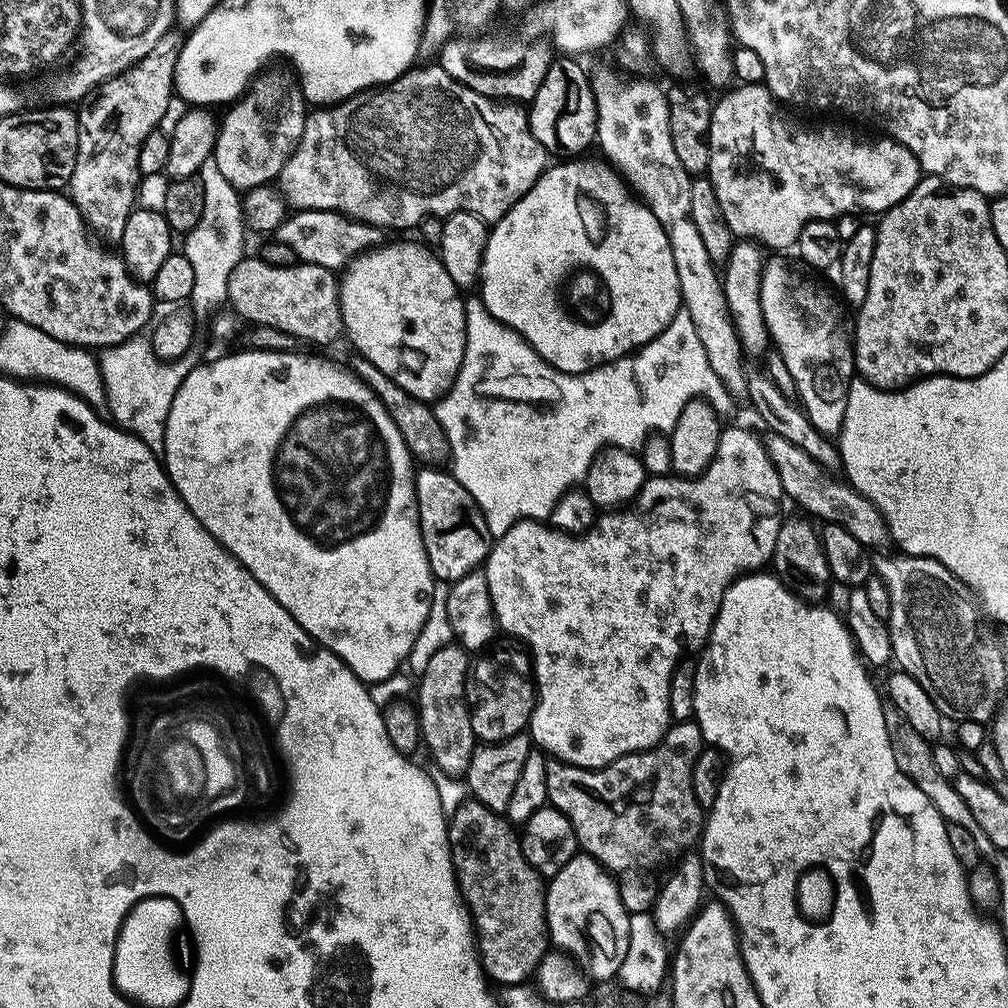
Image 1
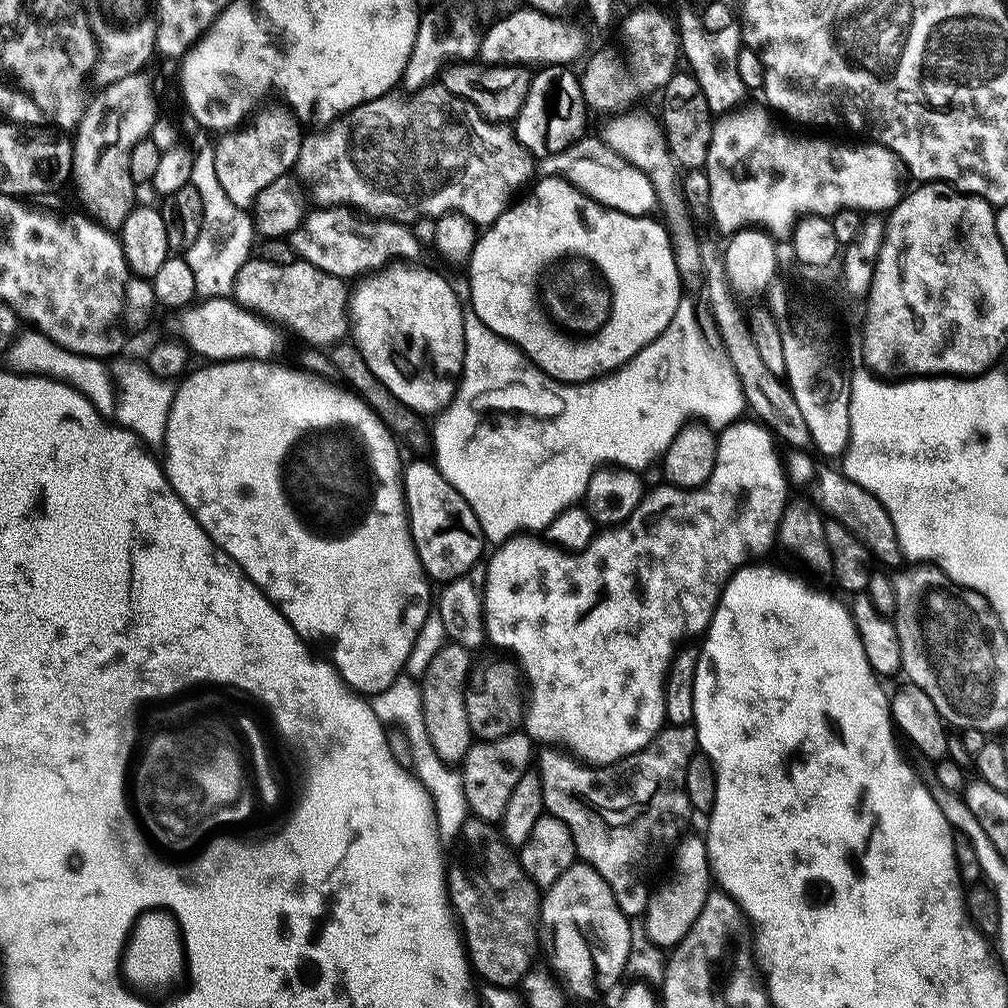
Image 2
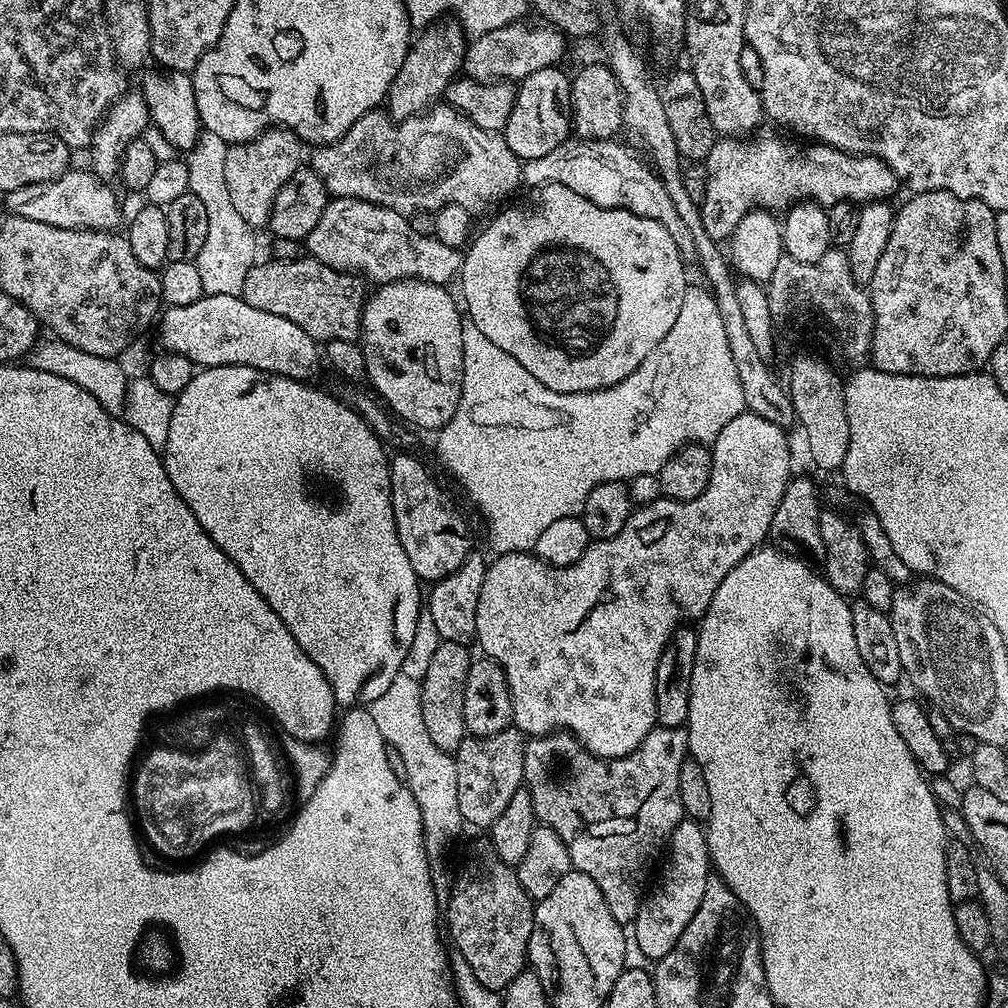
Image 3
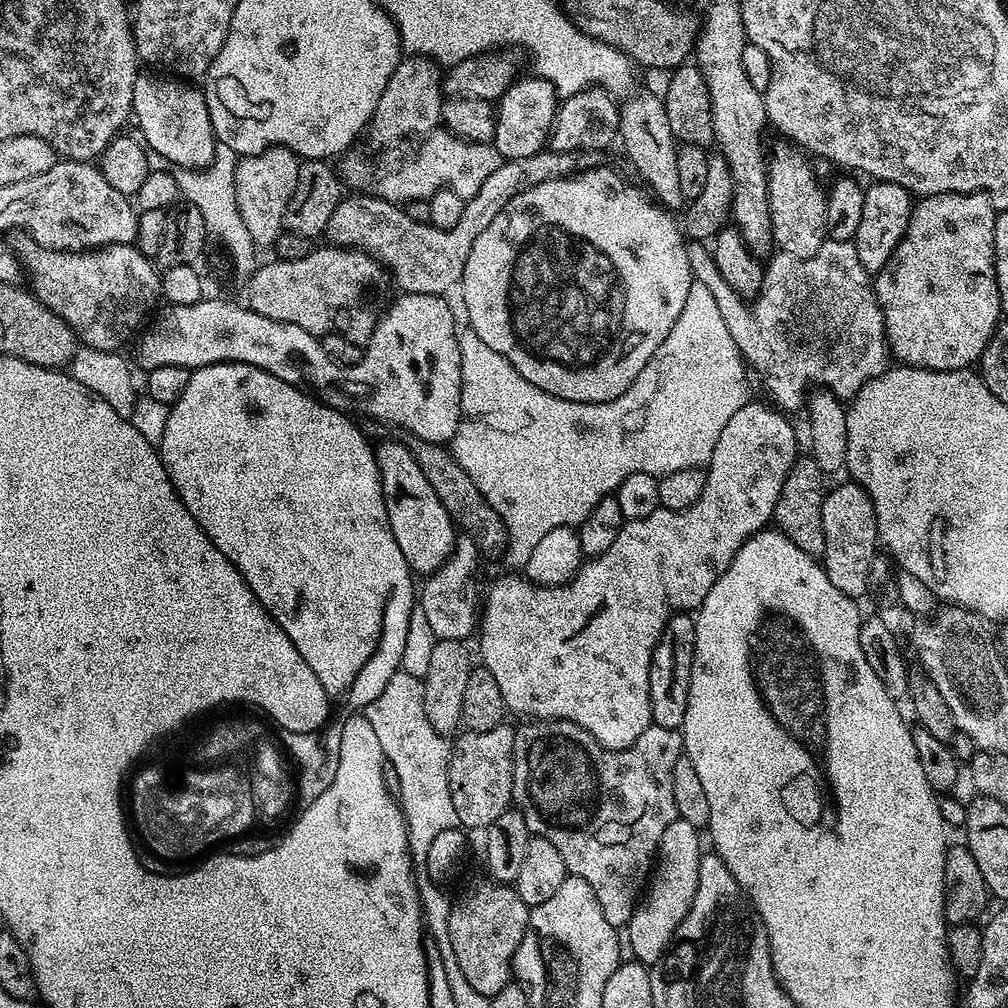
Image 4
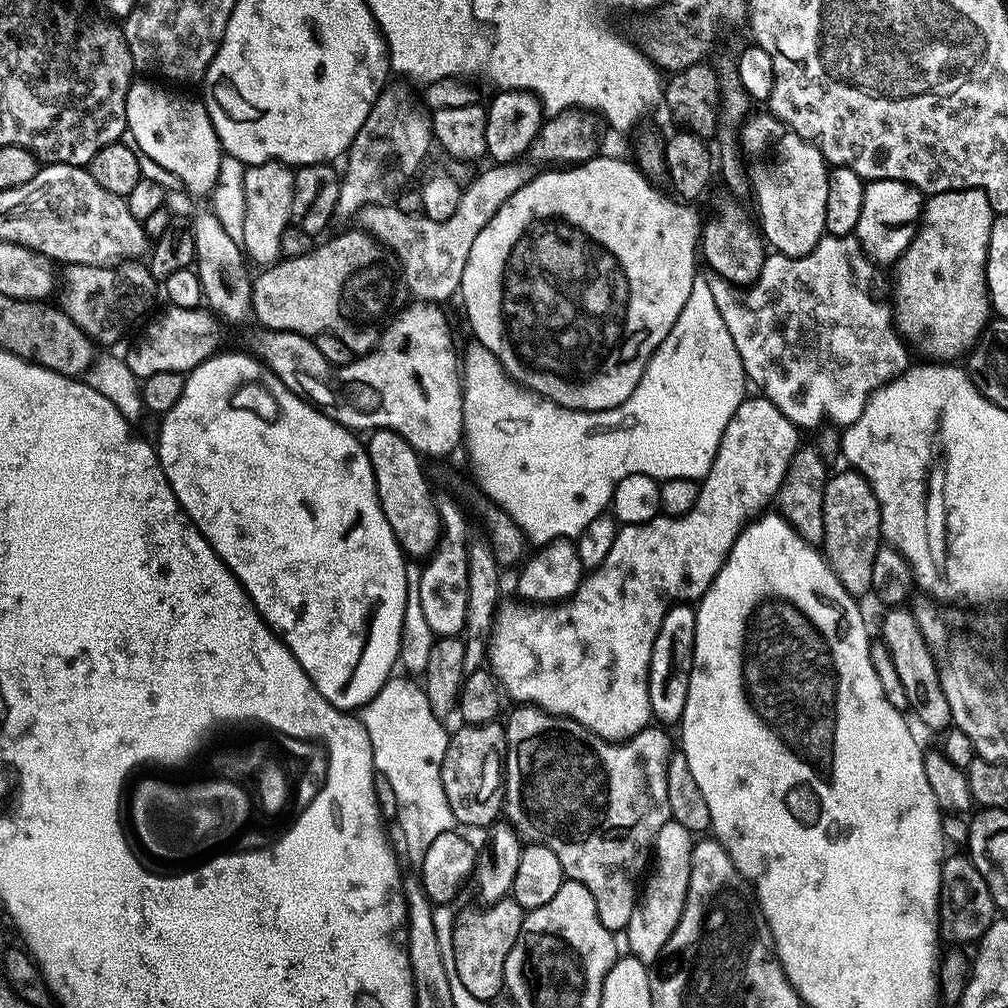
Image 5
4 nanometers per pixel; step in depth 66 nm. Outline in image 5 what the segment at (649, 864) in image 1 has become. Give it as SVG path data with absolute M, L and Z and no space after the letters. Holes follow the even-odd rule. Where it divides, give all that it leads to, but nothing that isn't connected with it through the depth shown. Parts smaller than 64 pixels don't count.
M516 706L506 719L506 731L508 748L516 746L518 750L532 744L532 748L536 748L536 756L544 750L540 754L538 784L546 778L552 784L552 792L546 792L548 798L544 804L528 804L528 810L524 814L520 812L520 818L516 816L521 824L518 832L525 841L550 846L558 862L562 862L565 877L590 890L590 898L594 898L594 906L598 910L598 922L614 934L623 933L630 922L630 914L634 914L636 909L638 889L649 867L658 830L662 830L670 818L666 770L674 751L673 737L671 740L663 727L649 726L626 741L609 742L570 718L555 716L531 706Z

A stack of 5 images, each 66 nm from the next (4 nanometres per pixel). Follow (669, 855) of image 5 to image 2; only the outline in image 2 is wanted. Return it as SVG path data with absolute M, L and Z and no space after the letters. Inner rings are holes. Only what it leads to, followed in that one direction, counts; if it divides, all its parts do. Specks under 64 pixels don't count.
M685 835L674 849L671 864L672 877L657 892L655 889L649 895L648 908L642 917L649 940L661 950L675 948L688 933L690 926L694 926L694 918L702 914L702 906L714 884L712 872L708 869L708 846L703 835Z

